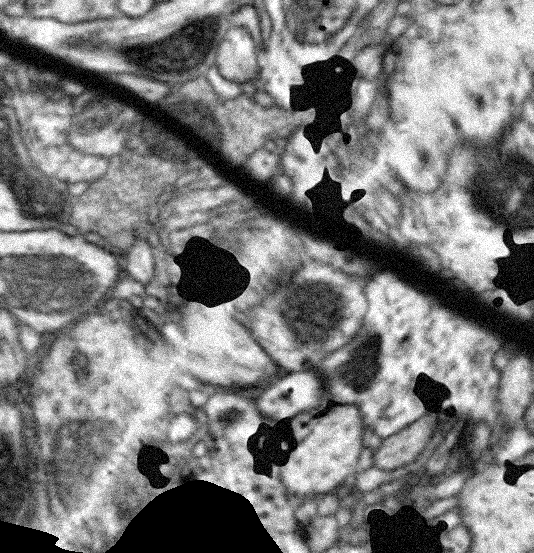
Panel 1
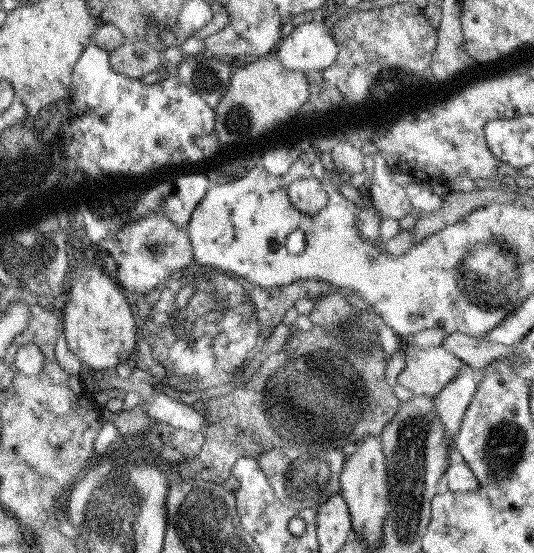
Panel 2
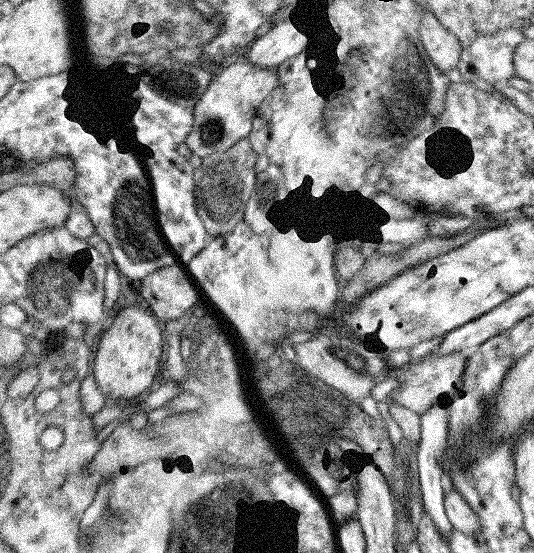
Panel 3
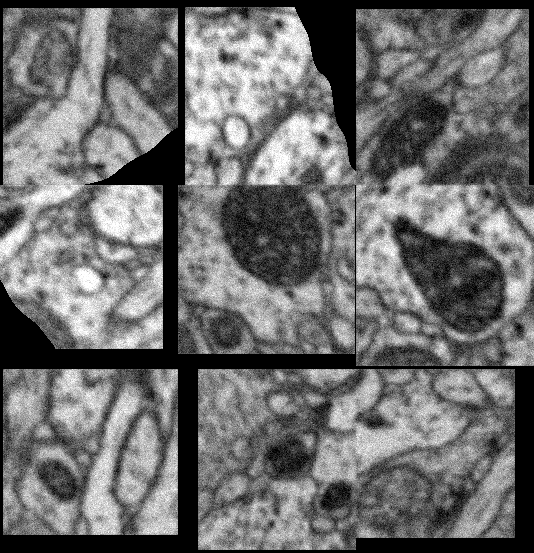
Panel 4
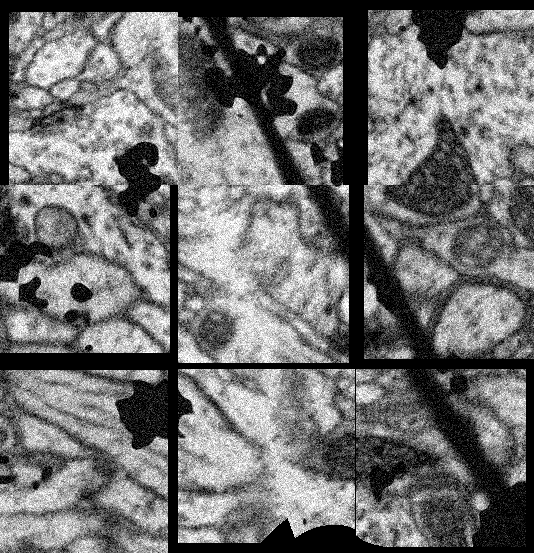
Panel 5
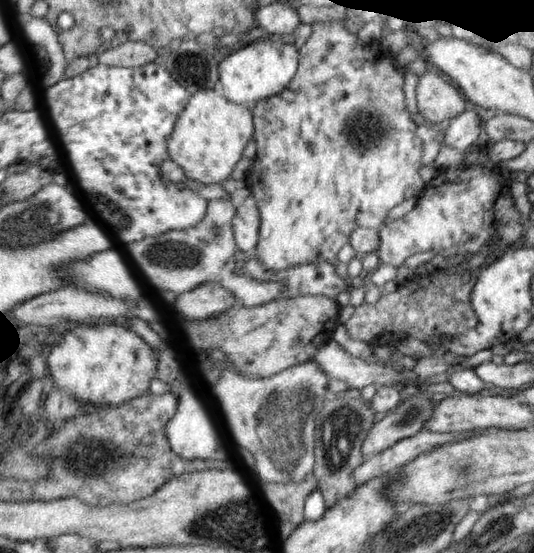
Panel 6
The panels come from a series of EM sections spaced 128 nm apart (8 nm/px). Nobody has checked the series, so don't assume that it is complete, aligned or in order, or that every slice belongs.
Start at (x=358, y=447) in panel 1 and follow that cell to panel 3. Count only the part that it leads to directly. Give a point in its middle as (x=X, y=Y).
(x=19, y=213)

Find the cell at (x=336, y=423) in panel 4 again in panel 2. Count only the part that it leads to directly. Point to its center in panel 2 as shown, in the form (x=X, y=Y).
(x=313, y=45)

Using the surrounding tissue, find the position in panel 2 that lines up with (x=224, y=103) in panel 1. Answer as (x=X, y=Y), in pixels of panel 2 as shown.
(x=374, y=361)

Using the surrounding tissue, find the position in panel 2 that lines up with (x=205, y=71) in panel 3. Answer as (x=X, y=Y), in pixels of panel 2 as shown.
(x=228, y=62)

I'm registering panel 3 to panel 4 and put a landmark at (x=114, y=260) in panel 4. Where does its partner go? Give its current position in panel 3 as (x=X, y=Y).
(x=79, y=422)

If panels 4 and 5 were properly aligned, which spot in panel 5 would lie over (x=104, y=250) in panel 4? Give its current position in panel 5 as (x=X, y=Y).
(x=519, y=331)

